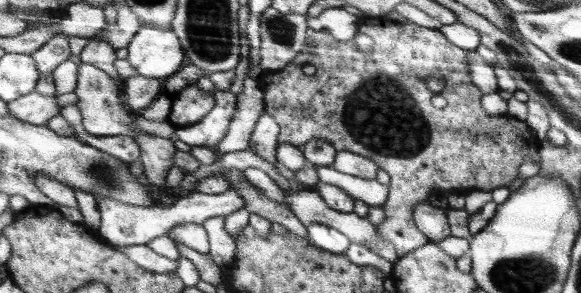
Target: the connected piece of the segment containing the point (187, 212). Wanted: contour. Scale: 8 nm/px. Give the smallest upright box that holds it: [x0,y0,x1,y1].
[100,189,245,246]

